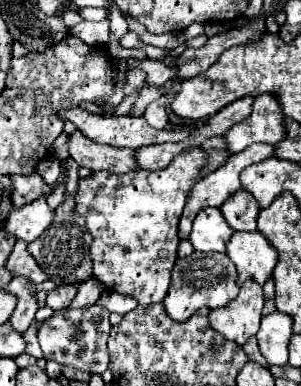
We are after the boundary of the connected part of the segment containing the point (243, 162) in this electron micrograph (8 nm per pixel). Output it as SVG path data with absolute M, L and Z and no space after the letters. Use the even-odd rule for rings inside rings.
M257 143L237 155L231 155L225 165L221 165L211 175L201 177L191 187L181 219L189 217L189 215L197 215L205 207L221 207L221 203L225 203L225 199L235 189L241 187L241 181L239 181L241 171L247 165L261 163L261 161L269 159L271 155L273 155L273 145L267 145L267 143Z

